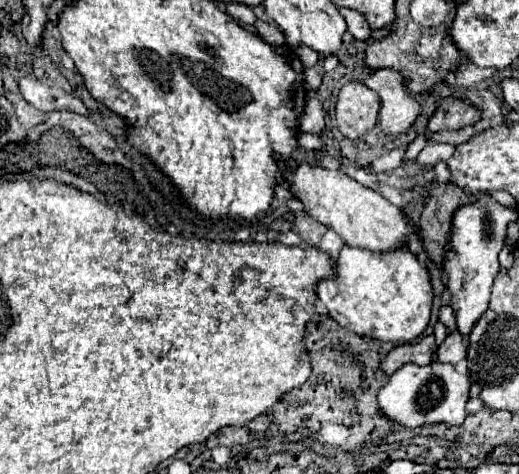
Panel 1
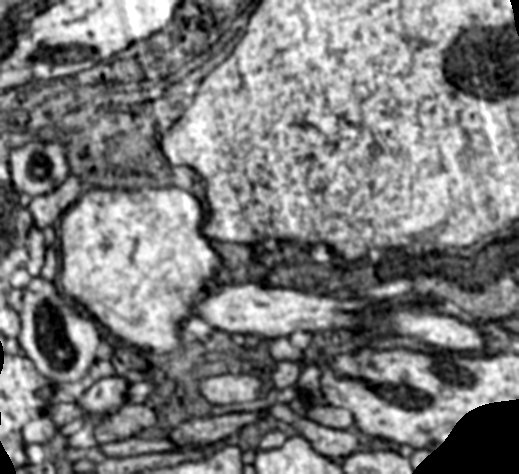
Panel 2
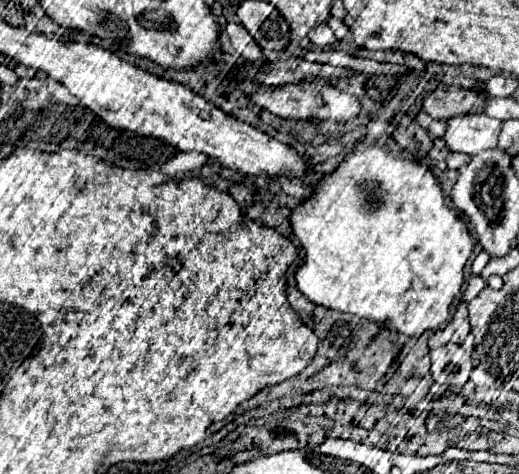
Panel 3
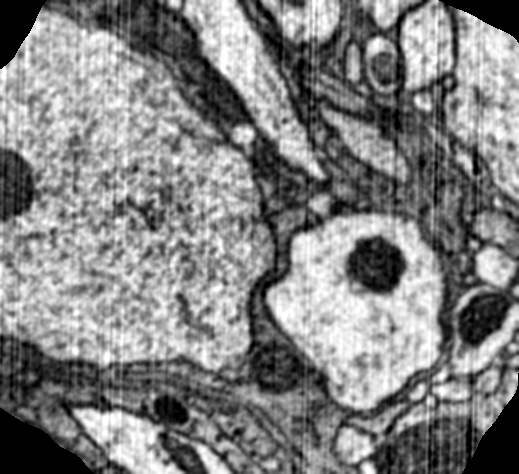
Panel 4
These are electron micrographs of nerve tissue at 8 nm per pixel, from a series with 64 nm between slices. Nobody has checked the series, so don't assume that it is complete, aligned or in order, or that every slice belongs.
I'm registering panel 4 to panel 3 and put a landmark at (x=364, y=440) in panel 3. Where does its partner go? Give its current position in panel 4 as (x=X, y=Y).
(x=234, y=464)

